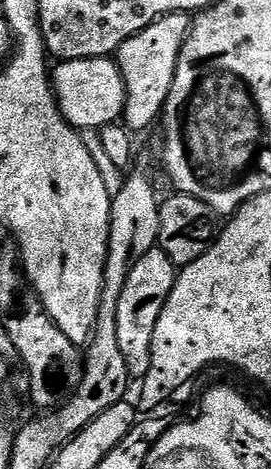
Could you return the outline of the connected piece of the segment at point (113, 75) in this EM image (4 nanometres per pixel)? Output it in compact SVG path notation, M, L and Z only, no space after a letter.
M115 58L66 59L55 64L51 76L56 104L71 127L81 132L91 131L117 122L123 116L126 89Z

